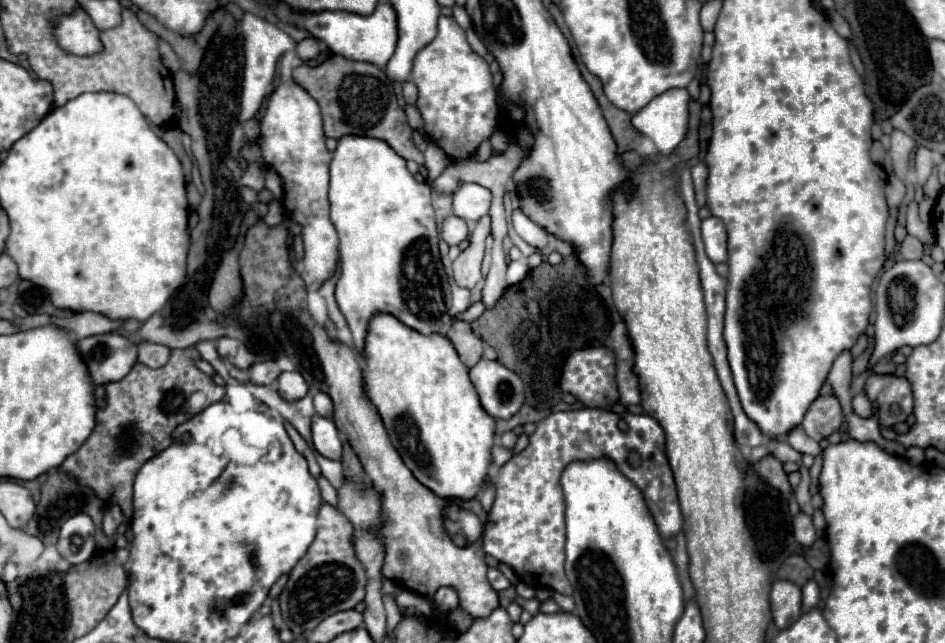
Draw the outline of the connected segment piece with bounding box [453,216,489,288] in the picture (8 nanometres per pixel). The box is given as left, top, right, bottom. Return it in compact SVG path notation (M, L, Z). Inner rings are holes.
M483 216L469 238L469 246L453 262L455 282L463 288L473 288L483 278L481 262L485 254L485 236L489 236L489 216Z

